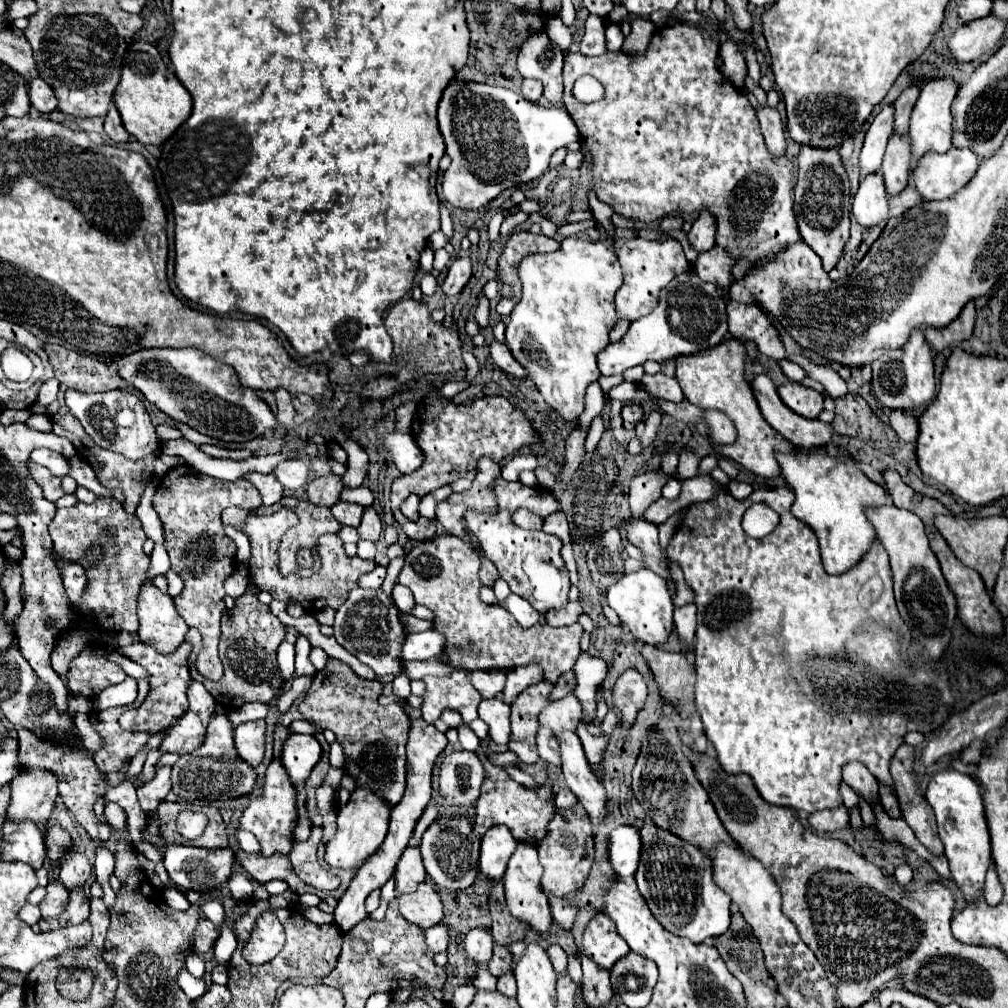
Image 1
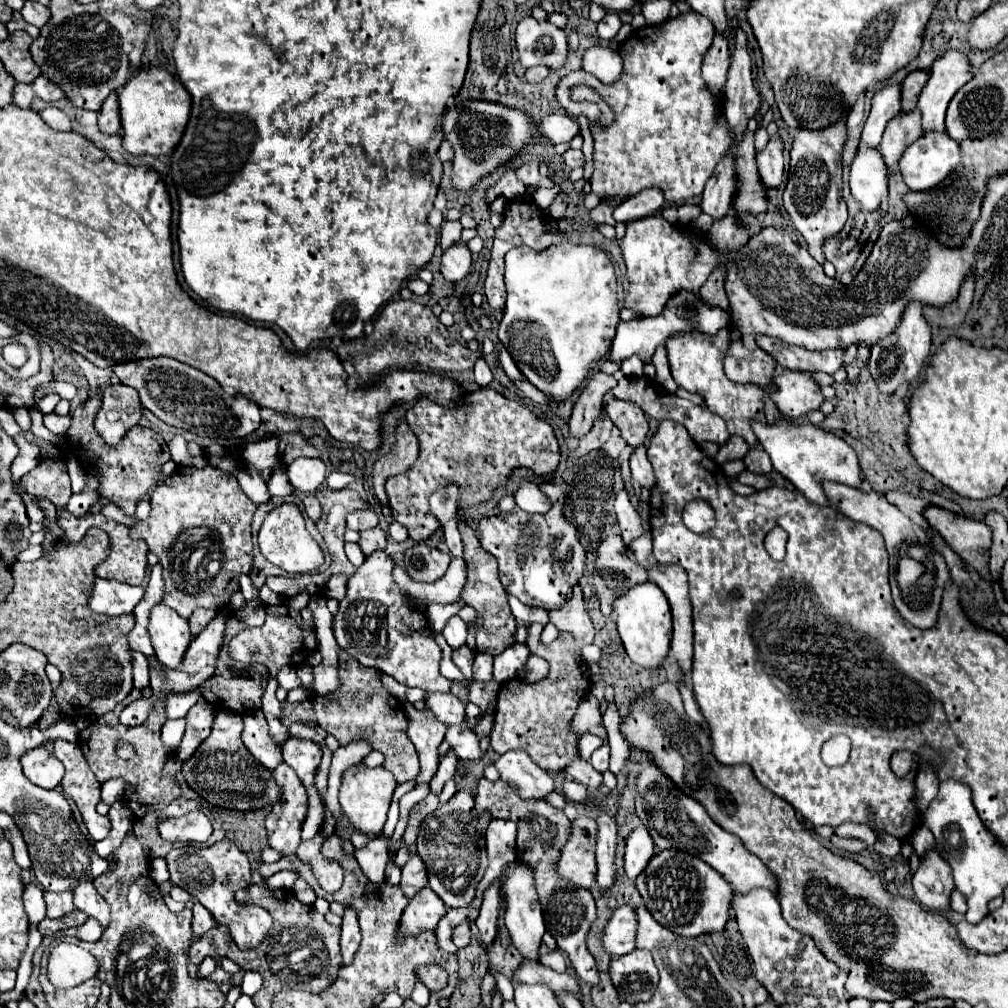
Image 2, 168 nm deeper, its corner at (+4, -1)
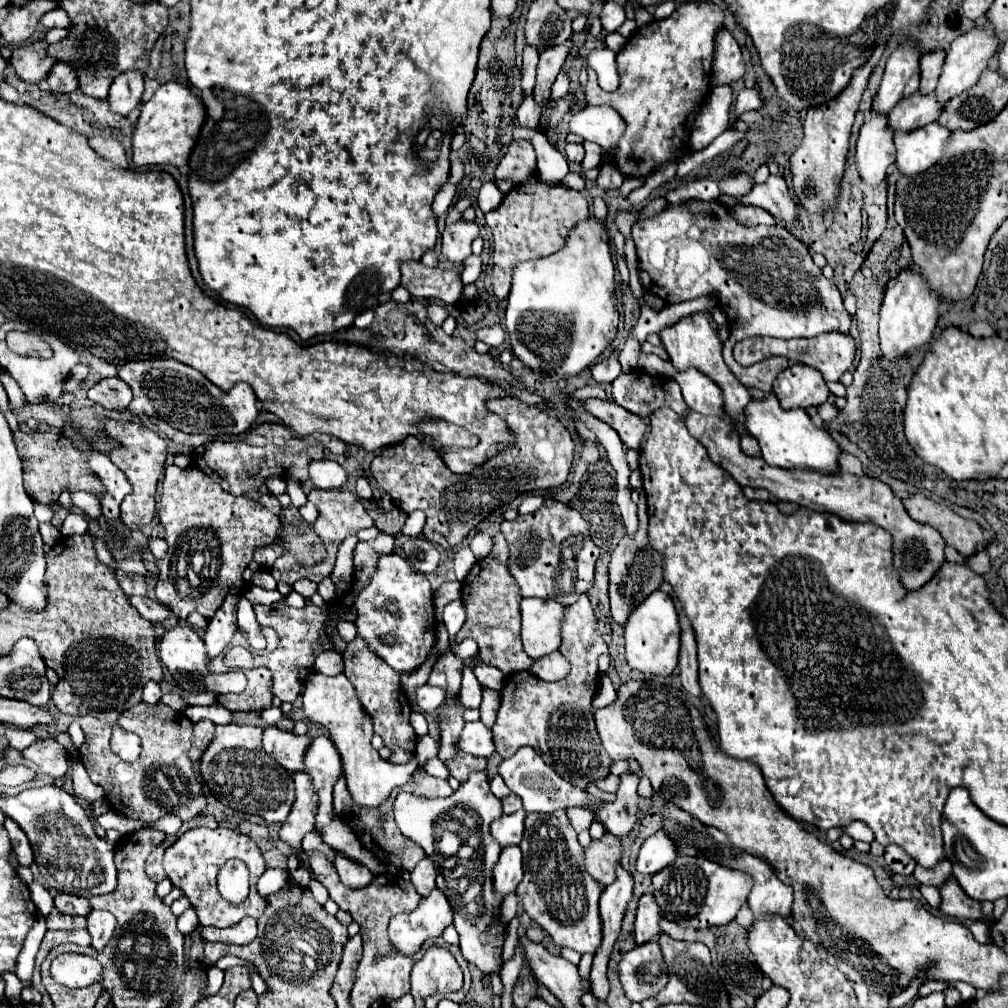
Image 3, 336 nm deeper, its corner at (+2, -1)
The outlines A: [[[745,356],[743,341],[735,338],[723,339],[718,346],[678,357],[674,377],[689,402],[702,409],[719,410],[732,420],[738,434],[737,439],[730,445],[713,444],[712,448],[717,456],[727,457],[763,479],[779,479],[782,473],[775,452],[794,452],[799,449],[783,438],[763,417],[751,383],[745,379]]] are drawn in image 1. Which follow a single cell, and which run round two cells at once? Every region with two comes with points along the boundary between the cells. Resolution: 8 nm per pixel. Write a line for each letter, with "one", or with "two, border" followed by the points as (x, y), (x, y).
A: one

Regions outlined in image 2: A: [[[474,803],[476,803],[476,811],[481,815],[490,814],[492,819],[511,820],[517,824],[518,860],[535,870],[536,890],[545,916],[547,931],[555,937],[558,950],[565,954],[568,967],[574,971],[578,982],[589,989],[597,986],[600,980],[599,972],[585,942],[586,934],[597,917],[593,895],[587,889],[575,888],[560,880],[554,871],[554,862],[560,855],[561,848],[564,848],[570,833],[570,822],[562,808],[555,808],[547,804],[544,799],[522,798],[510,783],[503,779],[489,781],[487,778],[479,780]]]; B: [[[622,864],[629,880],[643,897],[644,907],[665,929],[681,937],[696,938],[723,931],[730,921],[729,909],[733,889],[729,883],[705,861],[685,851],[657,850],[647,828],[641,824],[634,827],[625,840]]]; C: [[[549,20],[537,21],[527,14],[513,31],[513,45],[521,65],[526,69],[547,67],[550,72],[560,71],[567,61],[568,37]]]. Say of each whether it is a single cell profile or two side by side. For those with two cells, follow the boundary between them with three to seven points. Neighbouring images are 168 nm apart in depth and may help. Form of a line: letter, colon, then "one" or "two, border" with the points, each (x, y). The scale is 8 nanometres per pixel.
A: one
B: two, border (657, 850), (646, 862), (644, 869), (632, 880)
C: one

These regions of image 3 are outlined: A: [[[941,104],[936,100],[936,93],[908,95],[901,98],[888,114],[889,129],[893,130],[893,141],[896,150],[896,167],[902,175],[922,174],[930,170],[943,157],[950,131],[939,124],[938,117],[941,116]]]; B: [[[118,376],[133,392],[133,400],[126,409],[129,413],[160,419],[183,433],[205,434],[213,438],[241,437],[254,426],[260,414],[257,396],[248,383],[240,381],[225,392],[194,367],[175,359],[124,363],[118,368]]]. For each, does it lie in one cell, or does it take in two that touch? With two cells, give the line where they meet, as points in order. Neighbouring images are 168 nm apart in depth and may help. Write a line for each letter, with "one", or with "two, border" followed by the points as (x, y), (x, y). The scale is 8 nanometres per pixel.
A: two, border (937, 122), (929, 122), (917, 129), (894, 133)
B: one

